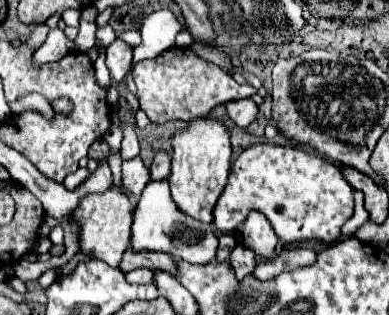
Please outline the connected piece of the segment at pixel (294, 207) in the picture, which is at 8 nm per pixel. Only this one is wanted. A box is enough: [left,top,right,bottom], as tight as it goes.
[213,144,353,246]

